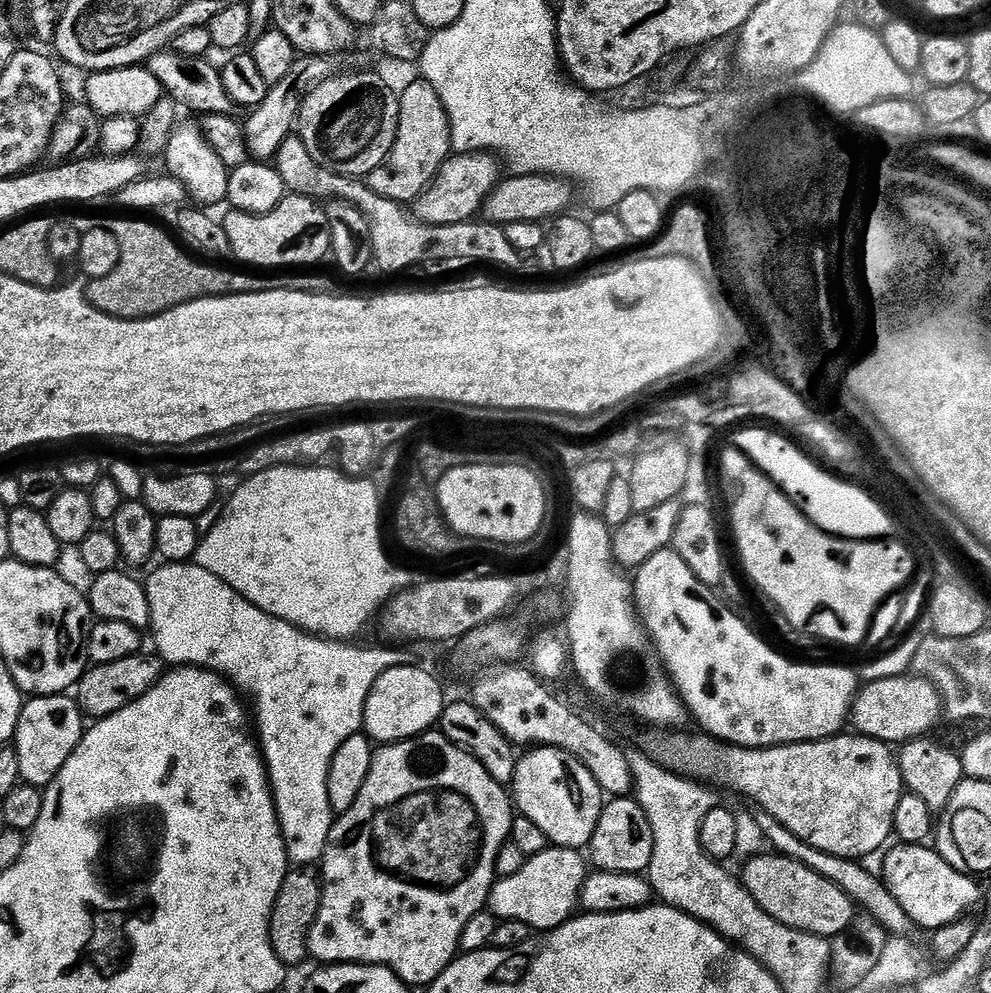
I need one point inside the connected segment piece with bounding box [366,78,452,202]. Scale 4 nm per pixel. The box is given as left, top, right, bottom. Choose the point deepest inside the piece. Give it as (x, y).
(423, 144)

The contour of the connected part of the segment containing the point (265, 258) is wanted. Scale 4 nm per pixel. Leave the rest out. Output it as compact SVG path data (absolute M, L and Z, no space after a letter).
M285 195L274 210L261 216L245 212L229 211L222 223L229 239L231 255L241 260L244 266L256 270L288 270L292 264L316 266L320 259L331 253L331 228L325 209L310 196Z

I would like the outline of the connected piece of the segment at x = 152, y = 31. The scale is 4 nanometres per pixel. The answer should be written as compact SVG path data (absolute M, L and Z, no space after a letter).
M65 3L62 8L62 15L60 17L60 25L56 27L56 38L54 47L56 52L60 55L59 59L66 63L72 63L91 74L94 72L105 72L106 70L114 70L115 68L135 68L143 65L149 58L158 54L160 51L167 49L177 38L178 34L182 34L191 28L199 28L207 25L209 20L213 20L216 15L220 13L217 8L166 8L166 12L170 12L170 22L166 24L148 24L148 32L142 34L136 42L132 42L132 46L124 46L118 50L112 50L108 54L100 54L100 56L92 56L82 52L82 46L78 46L74 42L74 24L76 24L76 8L71 8Z

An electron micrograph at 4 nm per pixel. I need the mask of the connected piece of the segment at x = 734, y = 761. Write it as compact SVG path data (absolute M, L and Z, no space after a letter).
M682 734L673 735L676 737L672 740L673 758L670 761L677 773L699 778L704 782L717 780L718 783L741 792L746 799L757 804L755 807L759 811L770 814L770 818L778 818L778 822L782 822L782 826L786 826L790 834L794 834L811 848L817 848L831 856L859 861L864 858L860 856L868 856L876 851L879 853L889 843L888 835L893 835L894 814L906 789L897 753L883 740L859 734L841 734L825 740L806 740L802 744L778 744L775 748L742 748L739 744L726 744L706 734L699 734L691 740L680 735Z

